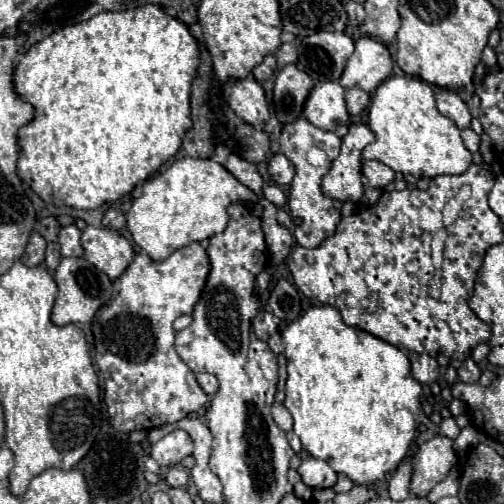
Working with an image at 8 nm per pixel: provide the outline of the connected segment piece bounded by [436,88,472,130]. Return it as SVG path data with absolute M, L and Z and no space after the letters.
M446 88L438 90L436 92L436 104L438 104L440 114L452 118L460 130L470 126L470 120L472 120L470 110L468 110L466 102L454 90L446 90Z

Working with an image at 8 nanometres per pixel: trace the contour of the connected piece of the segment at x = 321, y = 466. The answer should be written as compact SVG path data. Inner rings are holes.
M312 456L302 460L298 472L302 476L302 482L310 488L330 488L338 480L338 474L328 466L328 462Z

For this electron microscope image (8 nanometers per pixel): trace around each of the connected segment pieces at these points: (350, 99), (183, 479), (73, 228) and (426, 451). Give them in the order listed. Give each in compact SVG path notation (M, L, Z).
M348 88L346 90L346 106L348 106L348 112L352 116L360 116L370 104L370 94L360 90L360 88Z
M172 466L170 472L168 472L168 476L166 476L166 482L168 482L170 486L174 486L174 488L186 486L188 480L190 480L190 478L188 478L188 472L186 472L184 468L180 468L180 466Z
M76 224L64 226L64 228L60 230L58 242L60 242L60 252L62 252L62 256L82 256L82 254L84 254L84 248L82 248L82 244L80 244L80 236L82 236L82 232L78 230Z
M434 436L432 440L424 442L420 446L420 452L416 454L410 494L428 496L428 492L448 476L450 468L457 462L458 458L450 438Z

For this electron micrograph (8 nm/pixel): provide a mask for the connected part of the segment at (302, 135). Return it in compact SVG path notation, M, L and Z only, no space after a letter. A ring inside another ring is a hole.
M298 118L292 124L286 124L280 134L280 152L294 164L296 176L290 186L290 196L288 196L288 208L292 216L298 216L302 220L294 230L294 238L300 246L304 248L316 248L324 242L324 238L332 236L336 232L336 226L340 222L340 208L342 204L324 196L320 182L322 176L330 170L334 158L340 152L340 138L334 132L320 130L306 118ZM310 152L309 158L306 154Z

